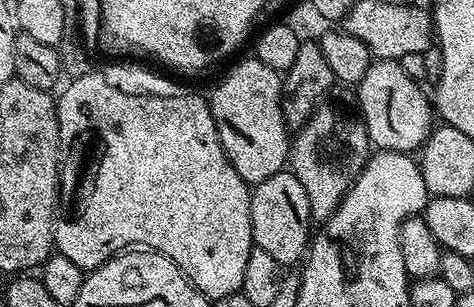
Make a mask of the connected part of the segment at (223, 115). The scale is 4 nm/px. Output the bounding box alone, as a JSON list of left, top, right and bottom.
[207,57,291,185]

